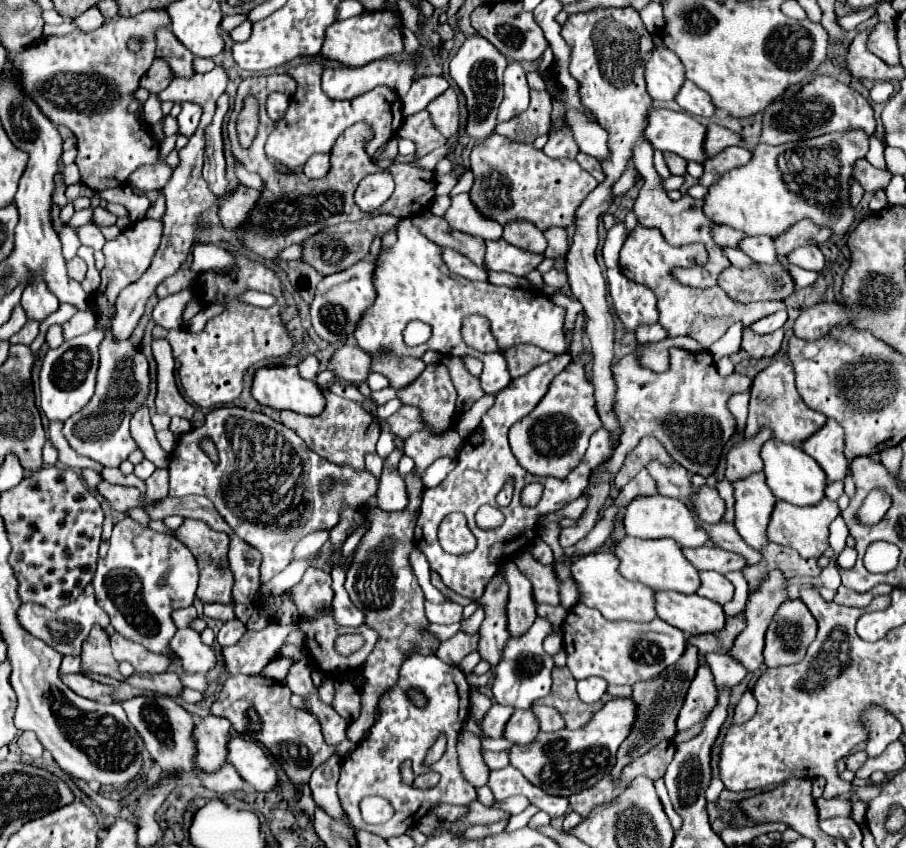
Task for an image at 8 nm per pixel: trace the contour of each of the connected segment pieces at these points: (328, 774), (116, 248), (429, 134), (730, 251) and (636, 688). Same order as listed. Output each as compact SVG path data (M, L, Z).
M331 756L313 772L309 780L309 788L315 804L321 810L325 810L325 814L329 814L333 820L347 820L347 814L341 808L341 802L337 798L337 788L335 788L339 780L339 766L341 766L341 758Z
M143 218L143 220L127 226L125 230L121 230L121 234L115 240L105 242L105 246L103 246L105 268L101 270L101 286L93 294L93 304L97 306L99 322L107 322L107 318L111 316L111 312L115 308L117 294L125 286L137 282L141 278L141 274L149 268L151 258L153 258L155 250L159 248L159 240L161 240L161 222L153 220L153 218Z
M427 110L404 117L398 135L401 138L410 139L417 146L417 156L415 158L421 158L421 156L429 154L431 150L435 150L437 146L443 146L447 142L447 138L441 136L433 128Z
M723 246L723 254L729 258L729 262L733 264L733 266L753 266L753 260L749 260L749 256L745 256L741 250L737 250L737 248L727 248L727 246Z
M687 644L681 660L671 666L669 670L665 670L663 674L659 674L657 678L651 678L647 682L637 682L633 684L633 692L631 692L631 700L635 702L637 706L637 722L629 734L629 738L619 746L619 752L617 752L617 764L613 766L611 770L611 776L613 778L619 778L621 770L633 762L635 758L643 756L645 752L649 752L651 748L655 748L659 742L663 740L673 740L675 734L677 734L677 714L683 706L683 700L685 700L685 694L689 690L689 684L695 676L695 670L699 666L699 650L691 644Z

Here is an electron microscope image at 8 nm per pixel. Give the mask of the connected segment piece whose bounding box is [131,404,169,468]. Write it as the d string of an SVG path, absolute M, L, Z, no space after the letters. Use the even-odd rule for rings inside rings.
M143 404L133 412L131 418L131 436L145 454L147 460L151 460L157 468L167 468L169 464L169 454L159 446L155 438L155 428L151 426L151 416L149 408Z

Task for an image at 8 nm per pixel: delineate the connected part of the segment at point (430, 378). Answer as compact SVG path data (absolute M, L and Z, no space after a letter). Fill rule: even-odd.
M437 362L427 366L417 380L403 386L397 396L403 404L415 406L421 412L425 426L431 428L433 434L443 434L453 428L457 392L445 364Z

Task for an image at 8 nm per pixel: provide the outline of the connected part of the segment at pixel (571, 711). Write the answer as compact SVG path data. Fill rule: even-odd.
M555 668L553 670L553 688L545 698L539 700L545 706L557 708L561 712L567 728L583 726L583 722L587 722L589 716L593 716L593 712L597 712L597 708L603 706L603 702L595 702L589 706L583 704L577 696L575 684L577 682L573 680L573 676L569 674L567 668L563 668L563 670Z

